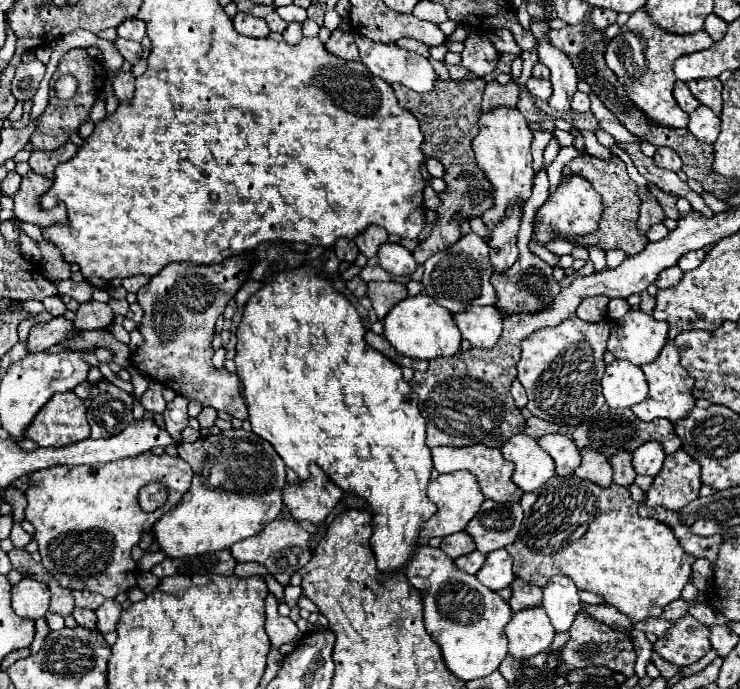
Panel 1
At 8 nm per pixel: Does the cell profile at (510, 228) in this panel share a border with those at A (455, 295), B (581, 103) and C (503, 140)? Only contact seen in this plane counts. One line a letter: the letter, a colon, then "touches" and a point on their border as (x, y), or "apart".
A: touches (489, 259)
B: apart
C: touches (505, 213)

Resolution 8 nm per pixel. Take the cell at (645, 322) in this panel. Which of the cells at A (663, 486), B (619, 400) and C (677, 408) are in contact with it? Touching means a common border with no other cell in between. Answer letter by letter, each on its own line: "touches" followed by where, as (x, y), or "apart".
A: apart
B: touches (629, 361)
C: touches (657, 356)

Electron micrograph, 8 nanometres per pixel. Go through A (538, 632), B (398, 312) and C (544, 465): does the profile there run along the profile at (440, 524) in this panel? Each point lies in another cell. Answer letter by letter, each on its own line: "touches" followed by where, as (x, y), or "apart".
A: apart
B: apart
C: apart

